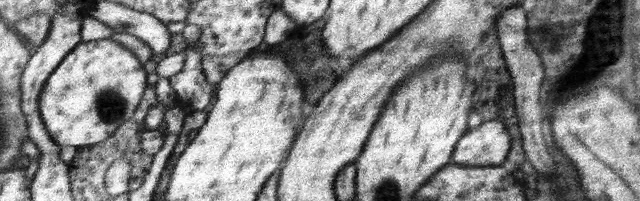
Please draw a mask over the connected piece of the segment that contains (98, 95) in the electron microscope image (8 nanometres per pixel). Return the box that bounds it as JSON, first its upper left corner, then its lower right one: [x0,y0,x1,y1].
[39,39,146,147]

